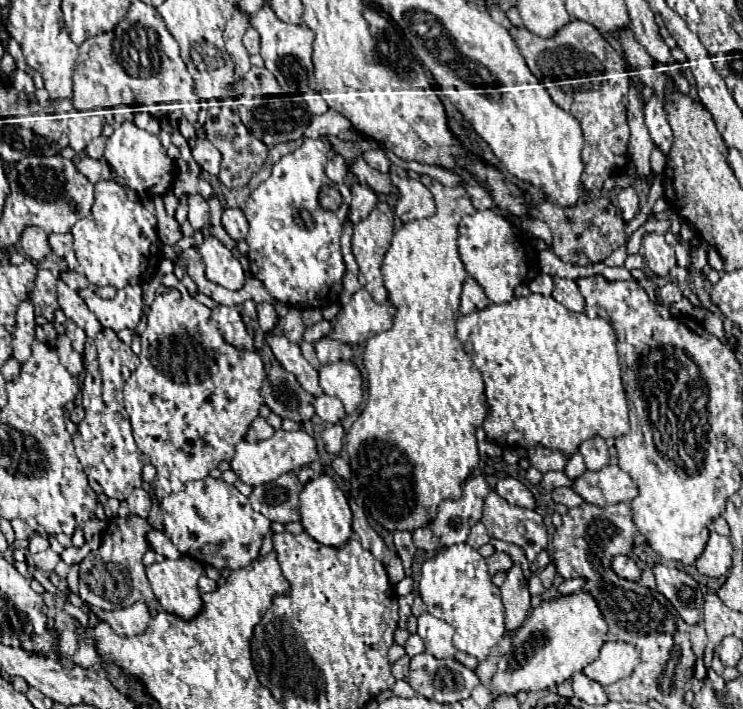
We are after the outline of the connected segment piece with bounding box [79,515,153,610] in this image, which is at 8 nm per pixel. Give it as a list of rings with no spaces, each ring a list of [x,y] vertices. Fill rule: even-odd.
[[[131,515],[127,518],[113,518],[107,524],[107,534],[113,540],[113,562],[119,564],[119,566],[111,566],[113,568],[113,576],[111,578],[115,580],[115,590],[103,590],[99,594],[109,594],[109,596],[99,596],[97,592],[93,592],[85,584],[85,580],[81,580],[81,584],[79,584],[81,600],[85,600],[87,604],[91,604],[95,608],[101,608],[101,610],[127,608],[133,602],[145,602],[149,608],[153,608],[153,590],[151,590],[151,584],[149,584],[149,580],[145,576],[145,566],[141,564],[141,558],[143,558],[143,554],[149,548],[147,540],[143,538],[149,532],[149,524],[145,520],[139,516]]]

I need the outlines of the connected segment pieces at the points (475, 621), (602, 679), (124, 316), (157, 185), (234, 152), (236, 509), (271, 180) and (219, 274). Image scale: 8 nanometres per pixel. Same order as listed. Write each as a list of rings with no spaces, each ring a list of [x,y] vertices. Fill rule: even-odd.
[[[469,544],[451,546],[423,564],[419,596],[429,614],[437,614],[455,628],[453,646],[477,660],[489,658],[491,648],[497,646],[505,634],[505,608],[499,588],[491,582],[485,558]]]
[[[605,642],[599,658],[589,666],[585,666],[583,672],[591,680],[607,686],[629,676],[637,666],[639,666],[639,650],[633,644]]]
[[[79,290],[79,296],[85,300],[87,308],[97,316],[101,326],[111,328],[115,332],[123,328],[135,328],[141,318],[141,290],[121,290],[117,298],[103,300],[93,290]]]
[[[123,122],[115,128],[115,132],[107,138],[103,158],[111,166],[113,174],[121,180],[121,184],[135,190],[141,198],[165,196],[175,178],[175,162],[167,156],[159,138],[137,128],[133,122]]]
[[[209,100],[209,102],[205,102],[205,106],[207,106],[207,120],[203,124],[203,130],[207,134],[207,140],[223,156],[218,175],[219,180],[229,189],[247,186],[251,176],[257,174],[261,170],[261,166],[265,164],[269,148],[263,144],[263,140],[259,140],[257,136],[251,136],[251,132],[241,124],[239,112],[223,112],[221,110],[221,108],[225,108],[225,100],[221,102],[221,106],[217,100]]]
[[[211,476],[197,482],[187,482],[185,490],[167,494],[161,500],[161,510],[165,534],[177,546],[177,550],[219,570],[235,570],[251,564],[259,556],[263,538],[271,528],[271,522],[251,508],[247,496],[243,496],[235,486]]]
[[[303,138],[303,144],[291,154],[281,156],[281,160],[273,166],[271,176],[247,196],[245,210],[243,210],[249,222],[249,234],[245,236],[245,242],[249,244],[247,258],[249,258],[251,274],[263,282],[263,286],[275,300],[287,306],[293,306],[293,308],[323,308],[331,304],[335,296],[339,300],[339,294],[343,290],[341,278],[345,272],[345,264],[343,264],[343,256],[339,248],[339,236],[349,216],[351,192],[345,184],[339,186],[327,178],[325,174],[327,156],[325,154],[327,150],[321,140]],[[323,186],[335,186],[343,196],[343,204],[335,212],[325,210],[319,202],[319,194]]]
[[[205,236],[197,250],[201,254],[201,262],[205,264],[207,280],[229,290],[239,290],[245,284],[245,274],[239,260],[217,238]]]

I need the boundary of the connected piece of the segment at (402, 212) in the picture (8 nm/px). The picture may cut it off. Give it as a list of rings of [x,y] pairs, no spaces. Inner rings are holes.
[[[401,178],[397,184],[399,196],[395,204],[395,216],[401,222],[411,222],[417,218],[427,218],[435,212],[435,202],[427,186],[423,186],[419,180]]]

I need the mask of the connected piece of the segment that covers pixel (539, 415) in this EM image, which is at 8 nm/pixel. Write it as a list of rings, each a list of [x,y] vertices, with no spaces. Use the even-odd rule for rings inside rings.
[[[529,294],[527,298],[491,304],[485,310],[461,316],[457,320],[457,336],[485,380],[489,412],[483,430],[491,442],[499,446],[517,444],[523,448],[543,446],[571,458],[579,450],[579,444],[591,436],[619,438],[629,432],[627,400],[615,348],[617,338],[607,320],[591,320],[585,314],[569,312],[551,296]]]

